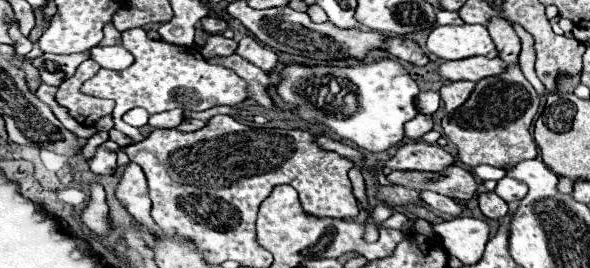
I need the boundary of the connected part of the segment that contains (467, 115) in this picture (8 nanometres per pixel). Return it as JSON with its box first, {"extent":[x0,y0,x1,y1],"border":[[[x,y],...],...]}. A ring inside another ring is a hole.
{"extent":[442,18,540,170],"border":[[[494,18],[490,20],[490,24],[486,24],[486,28],[500,52],[500,58],[506,60],[510,66],[498,76],[480,80],[470,98],[442,120],[442,130],[444,136],[458,146],[458,160],[464,162],[468,168],[490,164],[496,168],[510,170],[518,162],[538,156],[538,144],[530,132],[530,126],[538,112],[540,98],[532,84],[524,78],[520,66],[516,66],[520,38],[516,36],[512,24],[508,20]]]}

